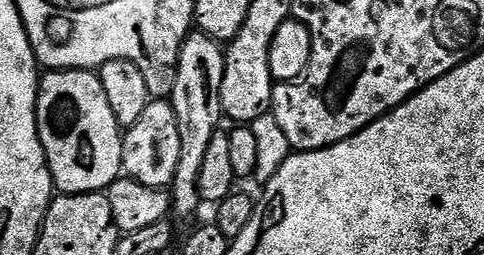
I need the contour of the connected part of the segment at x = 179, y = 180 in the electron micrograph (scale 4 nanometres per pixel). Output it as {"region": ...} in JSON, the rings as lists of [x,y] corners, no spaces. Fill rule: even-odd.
{"region":[[[202,33],[187,36],[181,49],[177,85],[169,100],[177,117],[177,129],[181,133],[181,158],[177,160],[177,173],[170,185],[171,209],[176,220],[191,219],[201,208],[199,197],[199,178],[201,164],[205,161],[205,152],[209,141],[220,130],[219,119],[224,118],[221,105],[221,77],[225,77],[225,51],[220,40],[211,39]]]}

